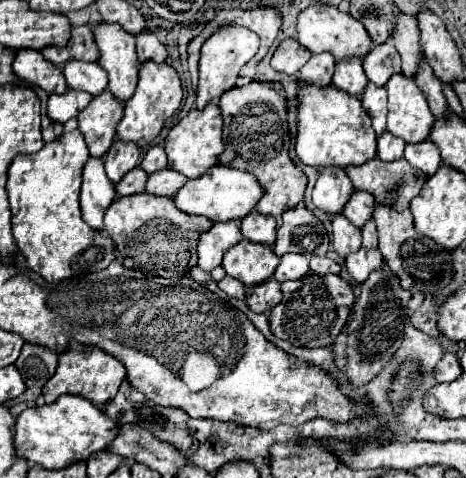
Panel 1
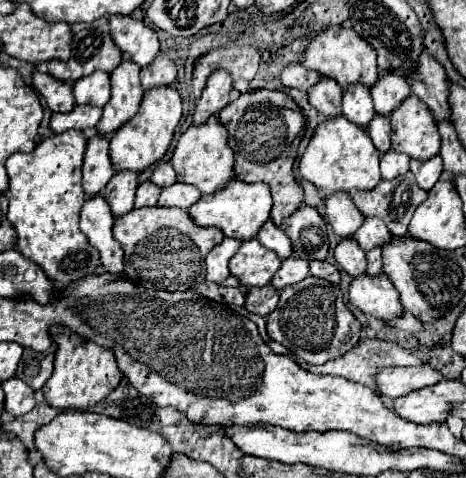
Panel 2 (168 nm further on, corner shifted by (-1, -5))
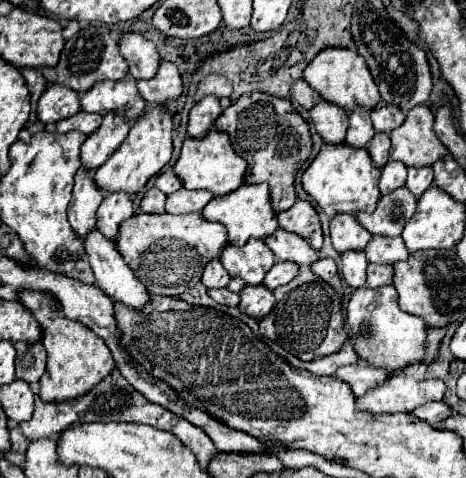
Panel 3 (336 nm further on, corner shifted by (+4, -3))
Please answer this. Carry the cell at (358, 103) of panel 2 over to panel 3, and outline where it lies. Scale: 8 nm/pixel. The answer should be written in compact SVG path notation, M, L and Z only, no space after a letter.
M355 109L349 115L349 129L347 129L347 145L353 149L365 149L371 143L371 137L375 135L375 129L369 119L367 109Z

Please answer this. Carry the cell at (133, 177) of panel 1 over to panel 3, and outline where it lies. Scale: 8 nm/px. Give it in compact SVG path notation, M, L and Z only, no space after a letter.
M153 187L153 189L149 189L147 191L147 195L143 197L143 201L141 201L141 211L143 213L165 213L165 199L167 199L167 195L165 193L161 193L157 187Z

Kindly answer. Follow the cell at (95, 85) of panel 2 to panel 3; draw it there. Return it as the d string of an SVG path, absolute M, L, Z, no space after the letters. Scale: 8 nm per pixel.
M127 75L121 81L101 81L91 91L81 93L81 109L87 113L115 113L127 119L127 123L135 123L147 109L143 97L135 89L135 79Z

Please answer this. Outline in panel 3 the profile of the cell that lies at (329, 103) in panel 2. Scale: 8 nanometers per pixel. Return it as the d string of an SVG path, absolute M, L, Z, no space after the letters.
M321 101L315 105L311 111L313 125L317 133L323 137L325 143L345 143L345 133L347 133L347 113L327 101Z

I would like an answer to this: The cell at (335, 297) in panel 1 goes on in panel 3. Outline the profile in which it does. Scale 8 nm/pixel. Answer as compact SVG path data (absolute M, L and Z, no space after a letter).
M321 259L313 263L311 269L301 269L291 283L273 291L275 305L269 315L259 319L259 333L279 343L285 351L303 361L311 361L339 351L349 335L345 331L341 299L335 289L341 293L341 279L337 275L337 265L333 259Z

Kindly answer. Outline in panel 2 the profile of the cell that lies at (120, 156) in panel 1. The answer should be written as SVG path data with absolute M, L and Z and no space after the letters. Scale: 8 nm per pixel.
M116 171L114 177L104 187L104 197L110 203L112 213L124 215L134 209L134 193L138 187L138 173L136 171Z

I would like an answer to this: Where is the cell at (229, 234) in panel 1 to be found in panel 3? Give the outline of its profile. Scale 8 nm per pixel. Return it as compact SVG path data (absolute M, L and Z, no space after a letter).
M213 259L213 261L207 265L207 269L205 269L205 273L203 273L203 279L201 279L201 283L203 283L207 289L223 289L223 287L229 285L229 281L231 281L231 277L229 277L229 273L225 271L225 267L221 265L219 259Z

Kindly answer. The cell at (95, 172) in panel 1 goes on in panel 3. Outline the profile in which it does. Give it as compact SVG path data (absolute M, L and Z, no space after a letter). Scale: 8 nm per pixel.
M99 231L89 233L85 239L85 251L95 273L95 281L105 295L137 311L151 301L145 285L131 273L117 247Z

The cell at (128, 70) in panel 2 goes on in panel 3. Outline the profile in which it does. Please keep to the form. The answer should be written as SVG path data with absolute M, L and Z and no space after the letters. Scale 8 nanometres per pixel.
M107 113L103 117L101 127L87 137L87 141L81 147L81 163L87 171L95 171L99 169L99 165L103 165L107 161L107 157L111 157L111 153L115 153L115 149L119 149L119 145L125 141L127 133L129 133L129 123L115 115L115 113Z

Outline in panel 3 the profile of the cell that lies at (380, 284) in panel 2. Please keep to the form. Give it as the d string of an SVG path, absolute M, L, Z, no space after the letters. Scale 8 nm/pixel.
M391 285L381 289L355 289L347 307L347 323L351 327L353 349L371 367L383 369L387 375L401 373L425 359L427 323L415 315L403 313L397 305L397 297L397 289Z

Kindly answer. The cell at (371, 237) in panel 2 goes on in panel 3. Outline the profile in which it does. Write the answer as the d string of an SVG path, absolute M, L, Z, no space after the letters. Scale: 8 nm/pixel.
M373 237L373 241L365 249L367 261L379 265L395 265L399 261L407 261L409 251L401 237Z

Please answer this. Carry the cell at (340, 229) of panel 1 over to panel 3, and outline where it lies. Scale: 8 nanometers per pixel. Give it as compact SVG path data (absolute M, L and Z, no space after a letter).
M347 251L341 255L341 273L349 287L359 289L365 285L365 269L367 269L365 253Z

